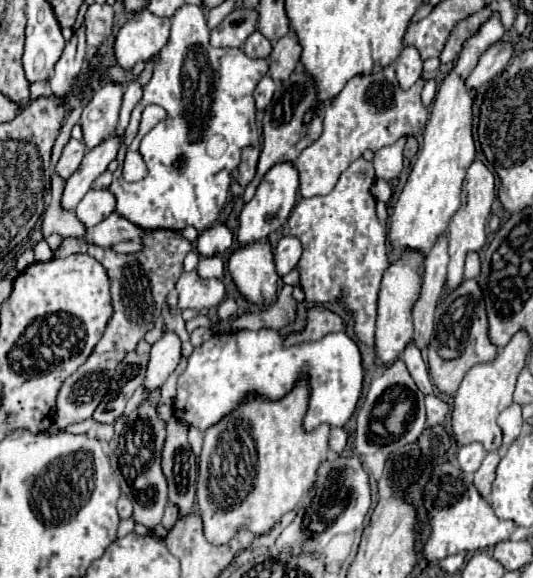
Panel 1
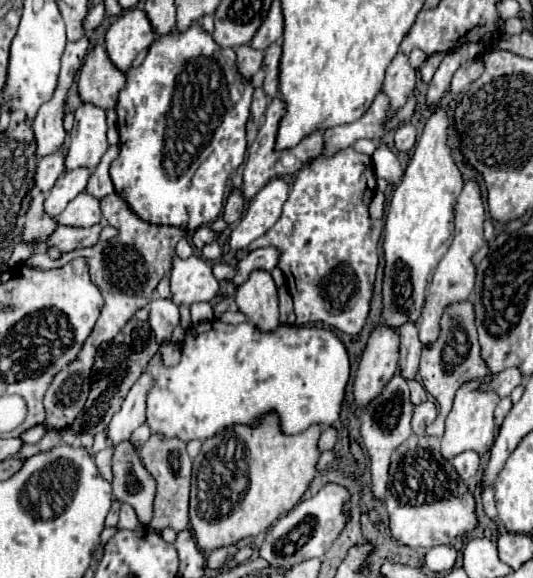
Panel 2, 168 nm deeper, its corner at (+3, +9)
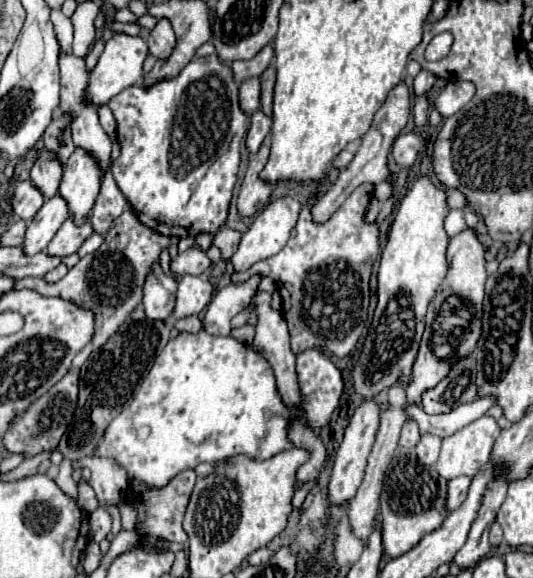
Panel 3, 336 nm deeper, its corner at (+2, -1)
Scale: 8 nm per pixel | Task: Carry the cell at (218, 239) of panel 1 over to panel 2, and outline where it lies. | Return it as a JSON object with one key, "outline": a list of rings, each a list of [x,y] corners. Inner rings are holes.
{"outline":[[[207,226],[199,228],[199,230],[193,234],[193,238],[191,238],[193,246],[195,246],[195,248],[199,248],[199,250],[201,250],[201,248],[203,248],[207,242],[213,242],[213,240],[217,240],[217,238],[215,238],[215,234],[213,234],[213,232],[211,232]]]}

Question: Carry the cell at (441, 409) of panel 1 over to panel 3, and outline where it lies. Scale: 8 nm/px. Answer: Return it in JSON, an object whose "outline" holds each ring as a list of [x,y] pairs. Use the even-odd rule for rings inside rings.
{"outline":[[[422,434],[420,442],[416,444],[416,454],[418,454],[418,458],[420,458],[424,464],[434,464],[436,458],[438,458],[438,452],[440,452],[440,442],[442,442],[440,436]]]}

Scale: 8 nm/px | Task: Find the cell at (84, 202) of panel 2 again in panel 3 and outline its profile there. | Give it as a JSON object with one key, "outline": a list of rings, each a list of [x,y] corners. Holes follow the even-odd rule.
{"outline":[[[68,218],[60,230],[56,232],[56,236],[50,240],[50,244],[46,246],[46,252],[52,256],[68,256],[78,252],[78,248],[82,246],[82,242],[92,236],[92,222],[84,222],[84,226],[76,226],[72,222],[72,218]]]}

